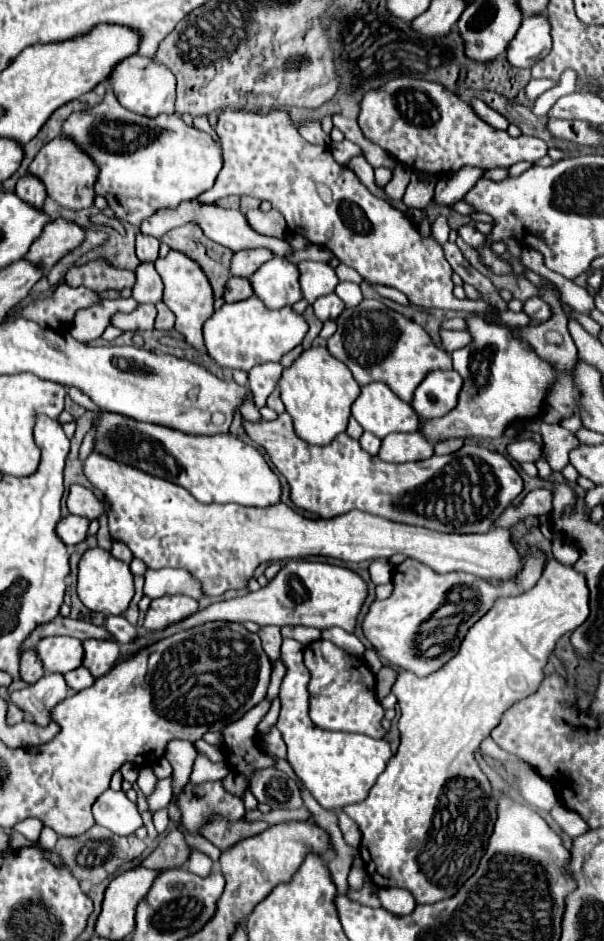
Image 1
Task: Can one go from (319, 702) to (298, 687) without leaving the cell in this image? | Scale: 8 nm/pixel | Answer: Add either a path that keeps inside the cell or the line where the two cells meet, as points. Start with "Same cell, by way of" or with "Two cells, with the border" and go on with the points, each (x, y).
Two cells, with the border (305, 647), (303, 657), (306, 668), (309, 670), (309, 715), (312, 722), (320, 728), (331, 731), (365, 734), (370, 736), (370, 738), (385, 739)

